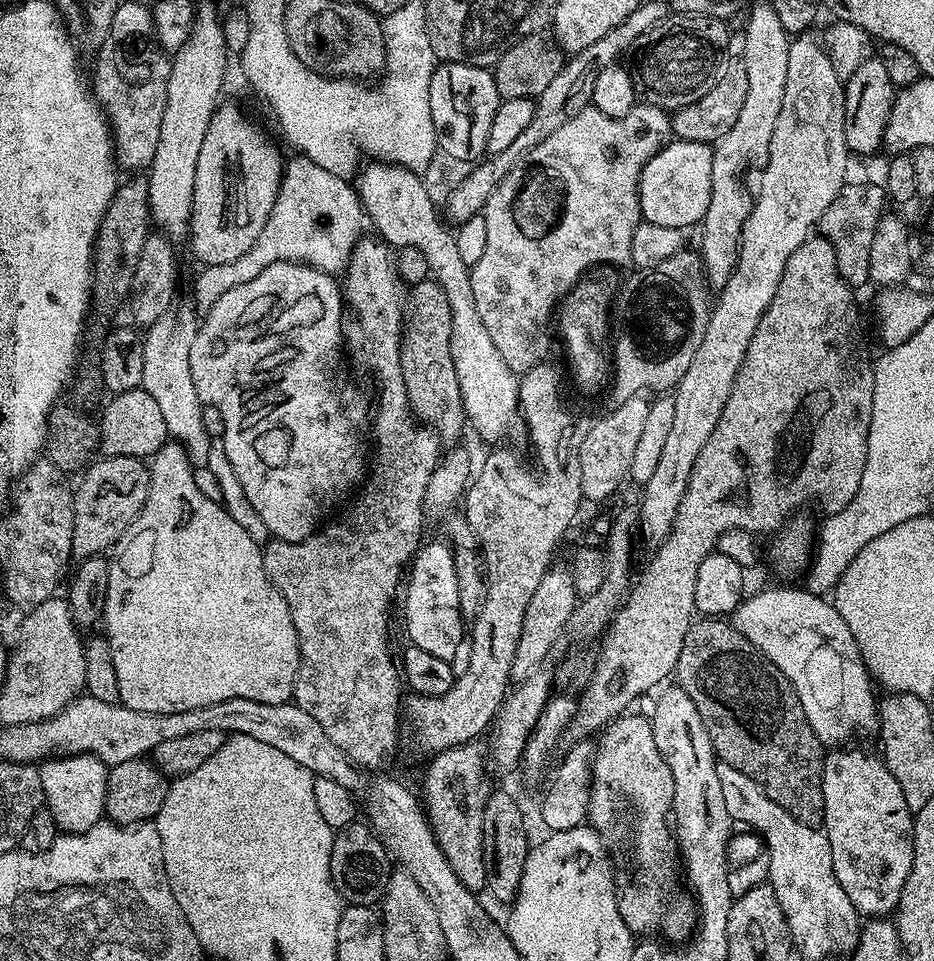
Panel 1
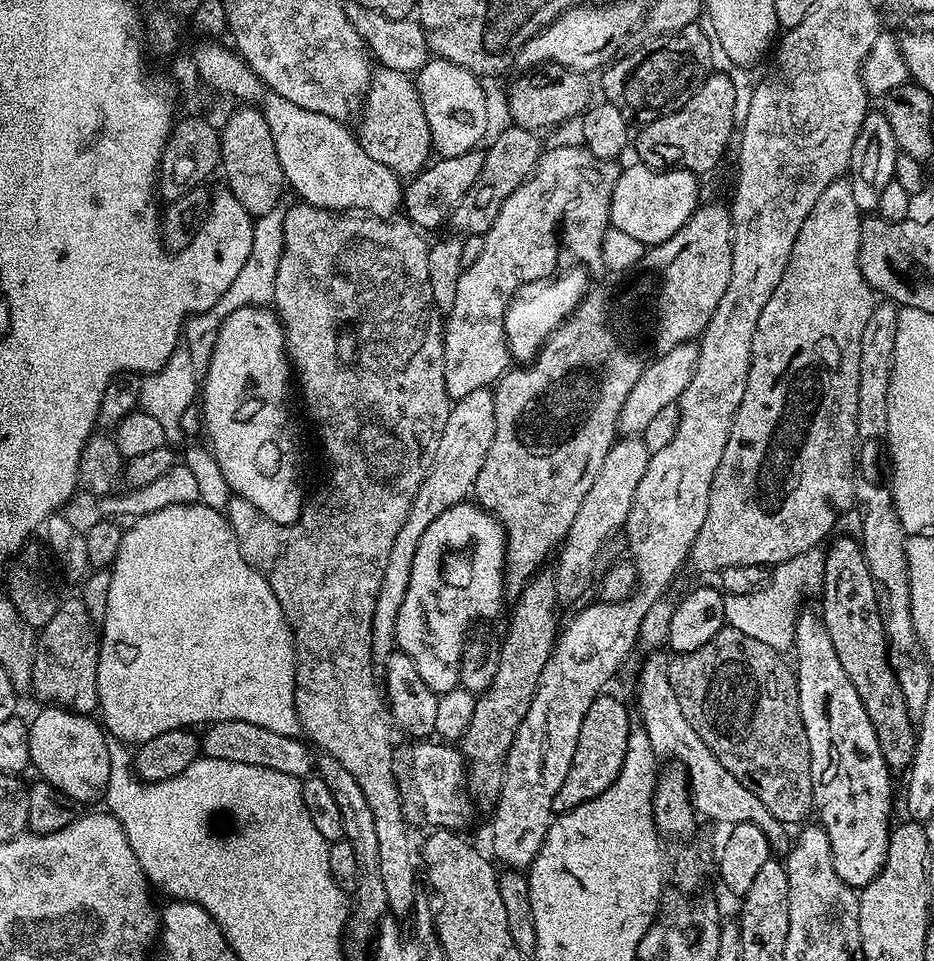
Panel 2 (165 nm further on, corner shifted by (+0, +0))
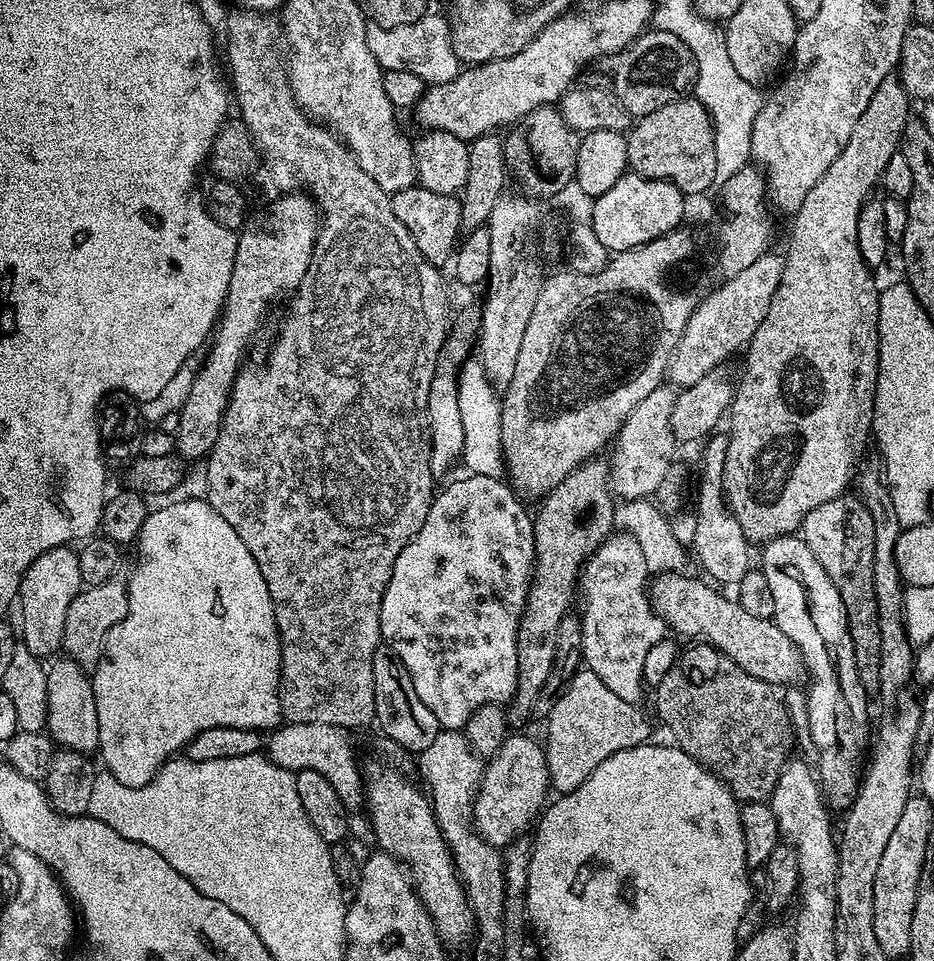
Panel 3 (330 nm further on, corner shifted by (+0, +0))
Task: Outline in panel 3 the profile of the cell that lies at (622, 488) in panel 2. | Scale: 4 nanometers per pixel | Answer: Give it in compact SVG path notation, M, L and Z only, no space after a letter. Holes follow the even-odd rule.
M671 387L655 388L624 420L616 433L610 455L610 487L621 501L642 500L657 495L660 483L674 465L672 455L678 449L678 441L672 433L672 411L676 392Z

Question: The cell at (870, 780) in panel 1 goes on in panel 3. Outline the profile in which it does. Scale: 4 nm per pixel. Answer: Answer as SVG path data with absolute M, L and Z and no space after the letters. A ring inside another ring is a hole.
M799 535L779 536L763 545L758 568L764 572L767 585L770 586L774 600L775 620L778 630L794 642L794 646L804 659L804 671L808 684L808 736L816 747L816 756L820 759L818 783L824 793L824 799L833 809L846 810L852 805L852 799L860 788L862 765L866 760L868 744L868 696L858 678L854 662L854 638L850 638L850 626L846 618L846 606L842 594L830 582L830 574L822 570L822 562L814 558L810 546Z

